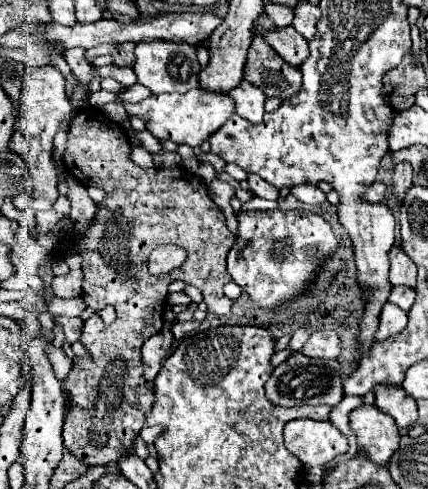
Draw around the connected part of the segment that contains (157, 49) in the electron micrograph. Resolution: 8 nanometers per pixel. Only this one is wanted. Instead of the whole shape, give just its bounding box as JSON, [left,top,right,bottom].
[134,41,200,95]

